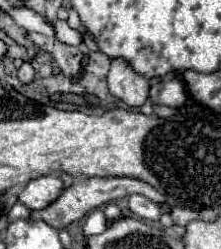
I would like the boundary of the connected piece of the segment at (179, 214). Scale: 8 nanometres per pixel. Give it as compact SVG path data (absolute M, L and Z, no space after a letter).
M173 208L171 216L173 216L173 222L175 222L175 224L183 224L183 226L185 226L187 222L197 220L197 218L199 218L199 212L193 212L193 210L189 210L189 208Z

